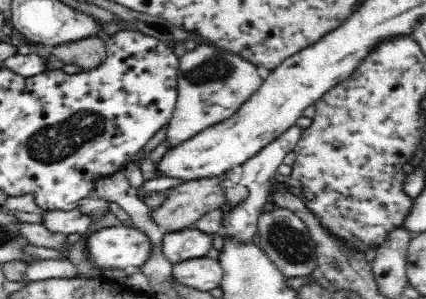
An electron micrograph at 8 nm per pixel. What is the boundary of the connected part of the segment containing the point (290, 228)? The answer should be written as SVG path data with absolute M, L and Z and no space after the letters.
M275 208L269 213L262 213L258 218L257 241L261 248L280 268L283 274L291 277L307 278L309 275L317 274L317 246L312 239L310 230L305 221L289 209Z

